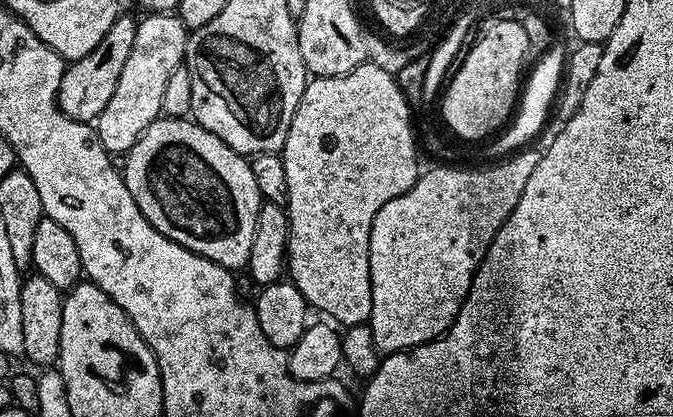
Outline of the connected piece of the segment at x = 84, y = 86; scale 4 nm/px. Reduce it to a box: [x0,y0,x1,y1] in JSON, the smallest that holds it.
[56,15,137,122]

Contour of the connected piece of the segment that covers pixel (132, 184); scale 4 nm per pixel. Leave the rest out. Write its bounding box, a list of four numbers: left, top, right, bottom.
[122,115,262,270]

